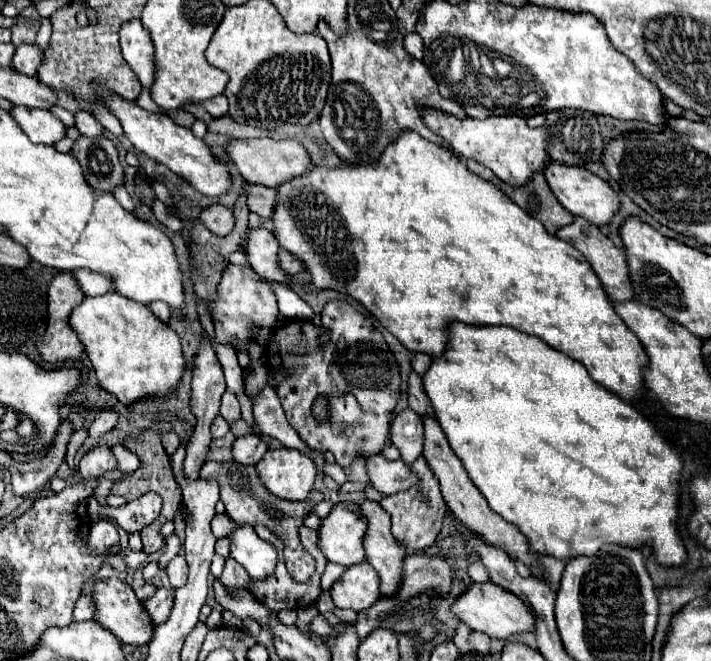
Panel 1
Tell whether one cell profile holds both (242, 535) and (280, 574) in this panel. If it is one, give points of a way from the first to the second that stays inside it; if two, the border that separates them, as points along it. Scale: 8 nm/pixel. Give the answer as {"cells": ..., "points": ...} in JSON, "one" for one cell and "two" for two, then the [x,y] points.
{"cells":"two","points":[[250,579],[262,580],[273,574],[278,560],[276,548],[272,544],[261,540],[257,536],[254,527]]}

